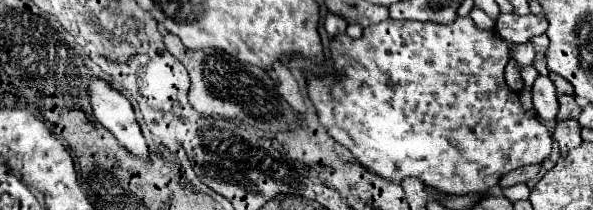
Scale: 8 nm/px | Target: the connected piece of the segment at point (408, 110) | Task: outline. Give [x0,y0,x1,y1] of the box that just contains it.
[307,16,551,194]

